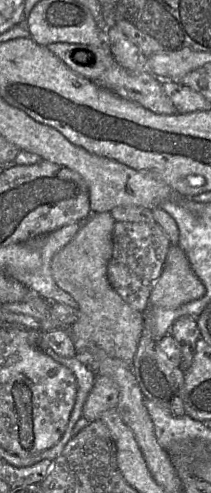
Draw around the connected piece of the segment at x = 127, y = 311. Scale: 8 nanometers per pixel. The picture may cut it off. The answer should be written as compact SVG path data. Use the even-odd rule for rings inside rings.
M110 212L92 213L82 223L74 238L53 256L51 272L57 285L72 295L78 304L79 318L69 329L76 350L87 351L90 348L101 348L108 356L132 364L139 338L144 329L144 313L130 307L108 280L107 268L112 255L112 236L115 222Z

